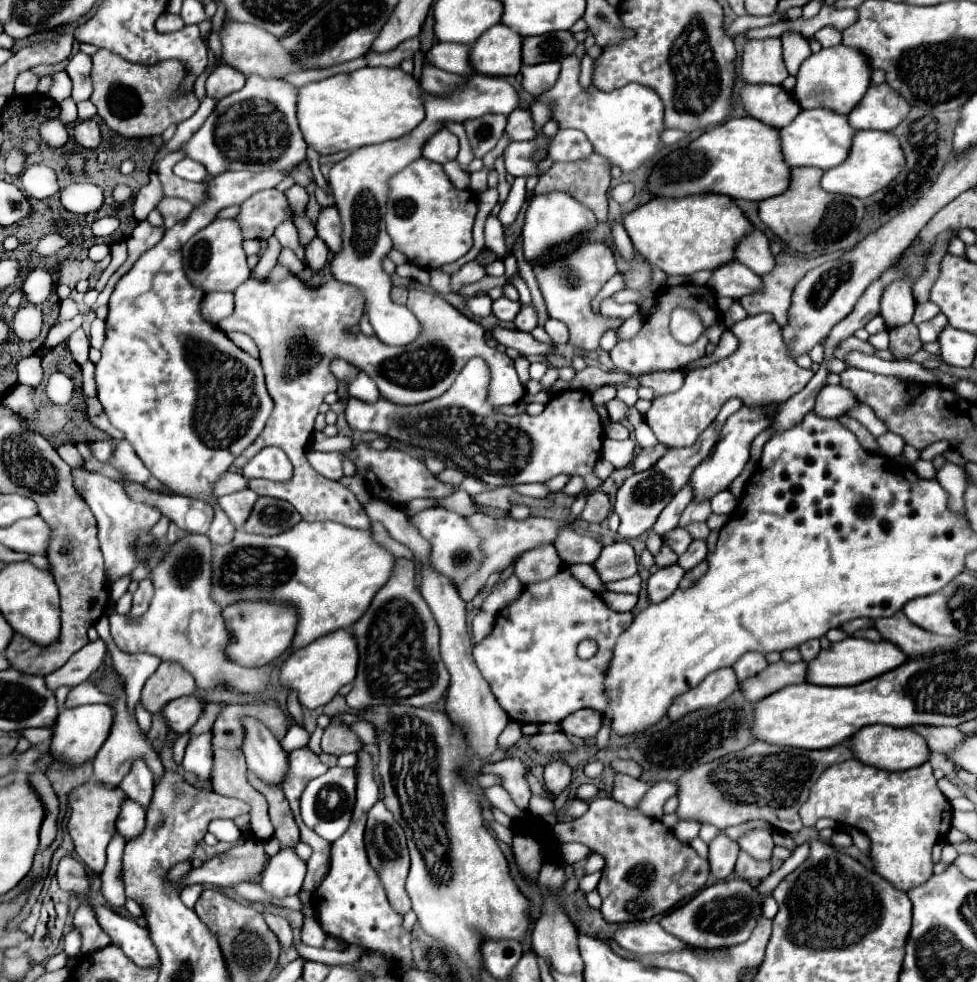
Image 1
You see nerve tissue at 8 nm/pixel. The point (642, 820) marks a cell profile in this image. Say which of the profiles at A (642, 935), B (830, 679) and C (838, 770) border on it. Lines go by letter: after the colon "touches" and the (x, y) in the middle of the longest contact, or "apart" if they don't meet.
A: touches (640, 921)
B: apart
C: apart

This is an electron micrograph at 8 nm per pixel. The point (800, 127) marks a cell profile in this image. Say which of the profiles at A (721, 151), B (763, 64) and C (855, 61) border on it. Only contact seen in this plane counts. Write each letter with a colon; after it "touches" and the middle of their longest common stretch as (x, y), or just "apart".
A: touches (781, 150)
B: apart
C: touches (826, 108)

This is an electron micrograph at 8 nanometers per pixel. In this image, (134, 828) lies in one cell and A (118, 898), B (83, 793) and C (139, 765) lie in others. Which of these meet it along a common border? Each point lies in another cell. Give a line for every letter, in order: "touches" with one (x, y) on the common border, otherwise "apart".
A: touches (122, 835)
B: touches (118, 814)
C: touches (137, 802)

